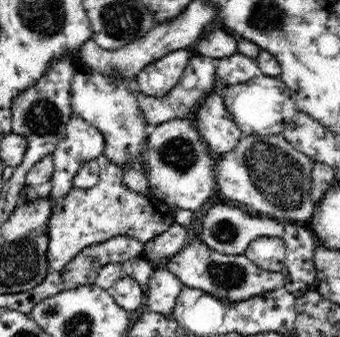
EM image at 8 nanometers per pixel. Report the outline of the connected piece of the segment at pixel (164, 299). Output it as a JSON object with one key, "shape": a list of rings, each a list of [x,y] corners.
{"shape":[[[168,269],[154,270],[144,297],[146,308],[161,315],[171,314],[184,285]]]}

